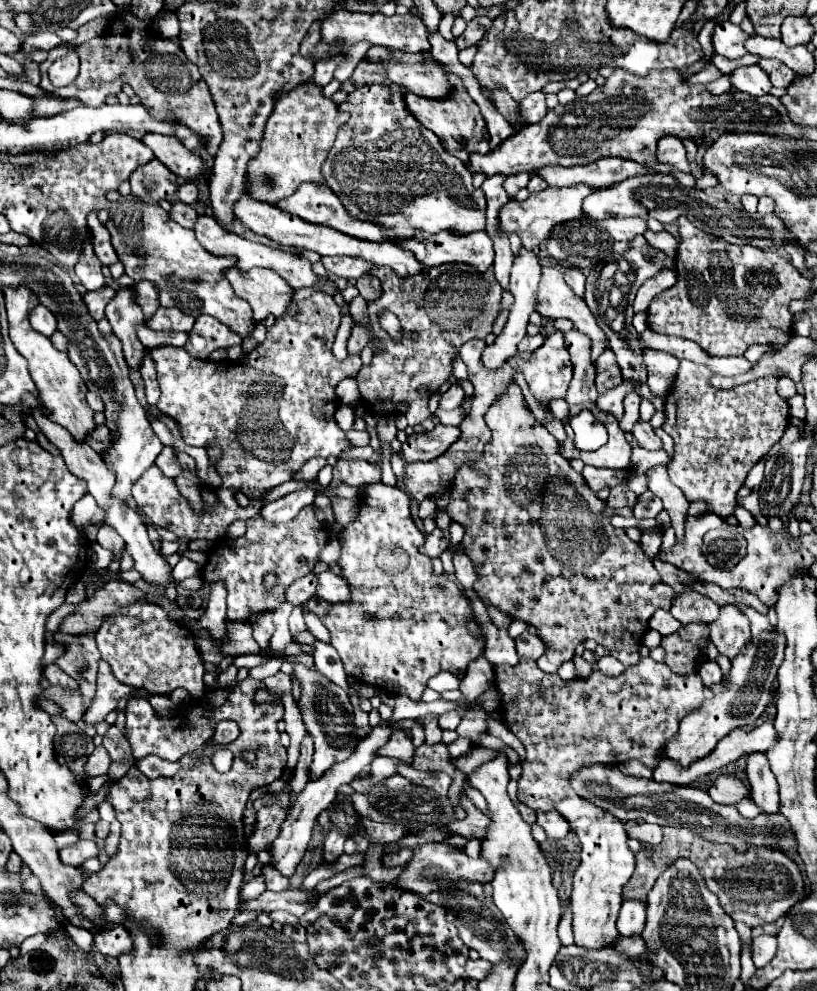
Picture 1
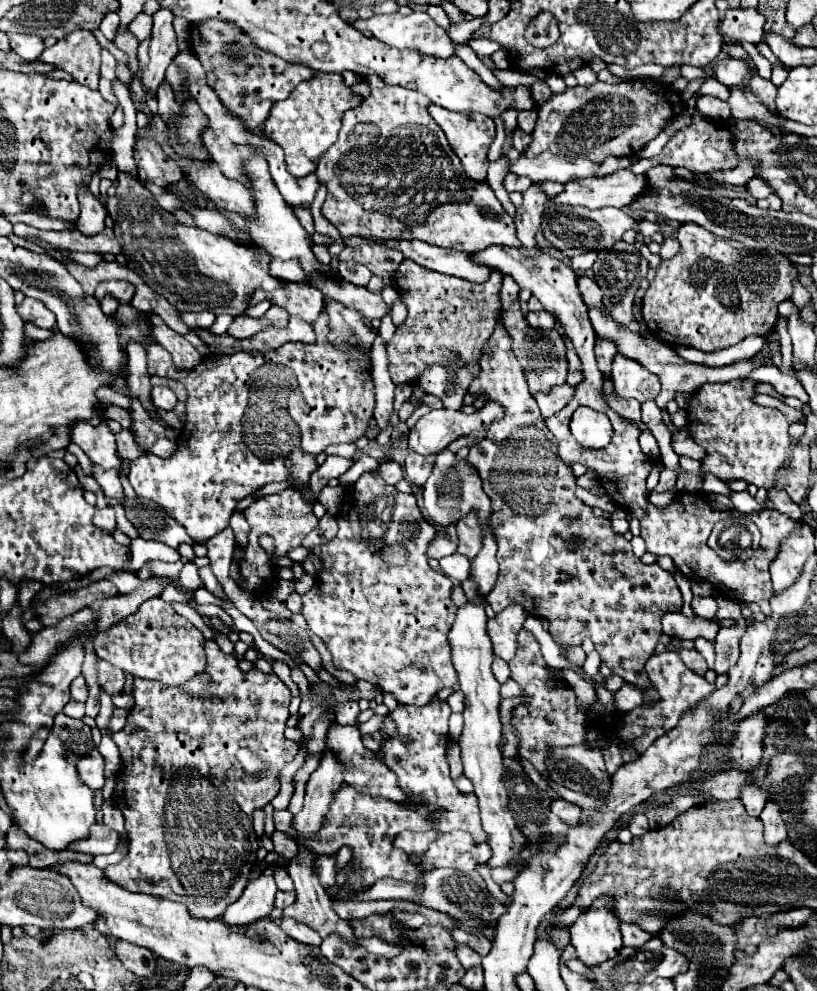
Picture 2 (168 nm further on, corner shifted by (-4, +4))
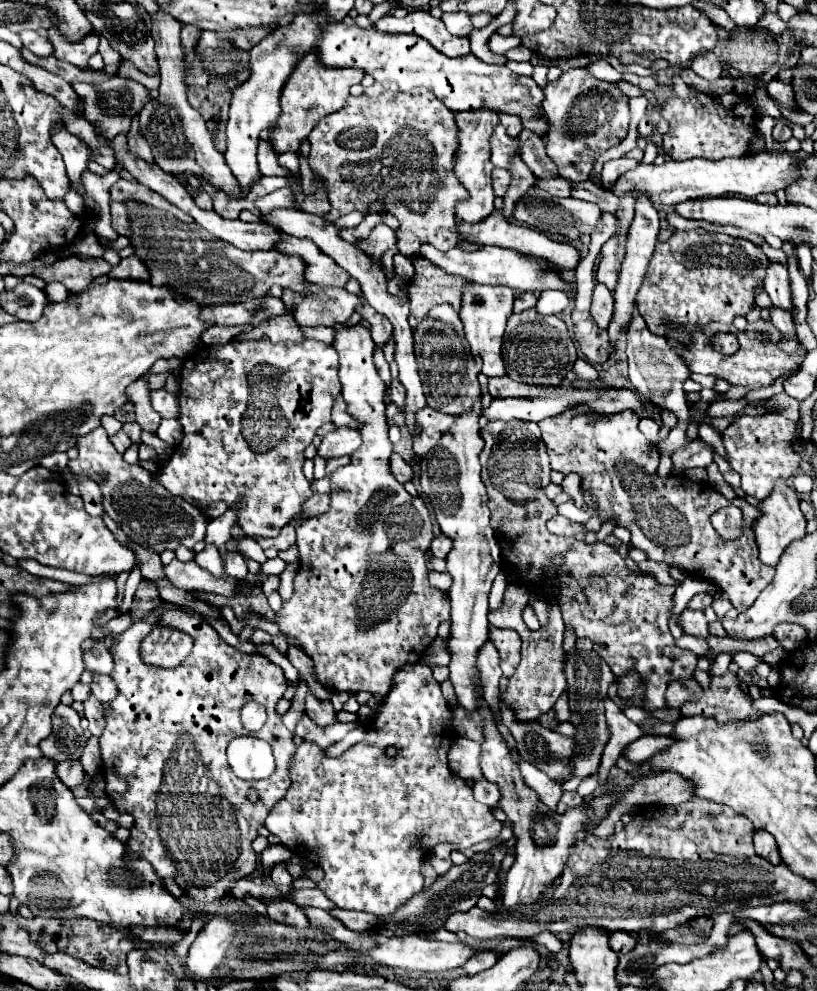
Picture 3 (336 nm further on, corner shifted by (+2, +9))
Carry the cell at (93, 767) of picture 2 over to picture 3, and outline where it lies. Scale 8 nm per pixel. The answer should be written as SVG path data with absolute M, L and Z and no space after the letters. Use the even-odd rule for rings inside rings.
M66 760L56 764L56 774L58 778L68 786L68 788L76 788L82 784L82 778L86 776L80 760Z

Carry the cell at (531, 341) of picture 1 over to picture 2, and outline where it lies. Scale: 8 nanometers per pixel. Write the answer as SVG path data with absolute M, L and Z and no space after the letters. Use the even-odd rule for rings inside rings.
M544 309L538 311L538 313L528 313L526 321L536 331L552 331L552 327L556 325L556 319L548 311L544 311Z

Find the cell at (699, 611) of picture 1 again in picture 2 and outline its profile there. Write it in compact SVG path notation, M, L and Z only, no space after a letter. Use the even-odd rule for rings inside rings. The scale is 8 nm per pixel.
M712 595L710 597L694 597L692 599L692 609L702 619L716 619L718 605L716 605L716 599Z

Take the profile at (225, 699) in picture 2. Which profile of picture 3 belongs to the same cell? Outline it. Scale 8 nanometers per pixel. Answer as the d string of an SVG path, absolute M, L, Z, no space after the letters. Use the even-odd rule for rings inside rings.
M142 580L142 584L134 594L134 604L130 608L130 616L134 624L126 632L118 634L116 644L110 648L114 656L114 670L110 678L118 686L118 696L114 702L104 704L106 728L104 728L104 734L100 736L102 774L106 778L106 794L108 798L112 798L112 804L120 812L128 812L136 818L136 824L130 828L128 848L136 852L140 858L148 860L160 878L170 878L170 876L176 878L176 882L184 890L184 896L188 900L200 902L204 908L220 900L222 894L230 888L232 880L250 876L256 870L258 862L256 862L256 852L252 850L252 840L256 836L256 828L264 824L266 808L270 810L270 806L280 802L280 798L284 798L290 786L288 770L290 770L290 760L296 752L296 744L292 740L292 732L282 724L280 716L276 714L276 704L286 690L282 668L276 666L266 656L242 654L236 648L228 646L220 638L220 634L206 622L202 614L192 614L182 608L170 608L170 610L164 610L162 614L154 614L154 610L160 608L162 604L164 602L158 596L156 586L152 586L152 582L148 580ZM158 624L184 630L190 638L194 638L192 654L188 654L190 660L182 662L180 668L176 670L156 670L152 666L144 666L141 660L140 642L144 640L144 636L150 634L152 626L158 626ZM248 700L256 700L264 704L268 712L268 720L264 730L260 732L260 738L268 740L276 758L274 774L258 782L242 782L238 776L234 776L232 768L226 766L226 746L230 738L246 734L240 724L240 710ZM208 758L210 762L224 760L224 766L210 764L212 768L208 768L208 762L206 762ZM144 762L146 762L146 768L144 768ZM130 776L136 782L130 782ZM250 788L256 788L262 794L262 798L256 804L250 804L246 800L246 792ZM228 810L232 814L228 814ZM162 838L164 838L164 846L162 846ZM216 842L224 846L216 848Z

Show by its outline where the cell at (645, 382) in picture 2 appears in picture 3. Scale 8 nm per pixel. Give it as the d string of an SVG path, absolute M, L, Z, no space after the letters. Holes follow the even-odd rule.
M638 198L636 200L636 214L634 214L634 220L628 228L628 234L626 234L626 258L622 262L622 268L620 268L620 274L618 274L618 286L614 290L614 300L616 300L616 310L614 310L614 318L612 318L612 324L608 328L608 334L610 334L610 344L616 346L618 340L622 340L622 332L626 330L626 326L630 324L632 320L632 302L634 302L634 296L636 292L640 290L642 286L642 278L644 278L644 272L648 268L648 262L652 258L652 252L654 252L654 246L658 242L658 230L660 230L660 214L658 210L654 208L652 202L648 202L648 198Z

